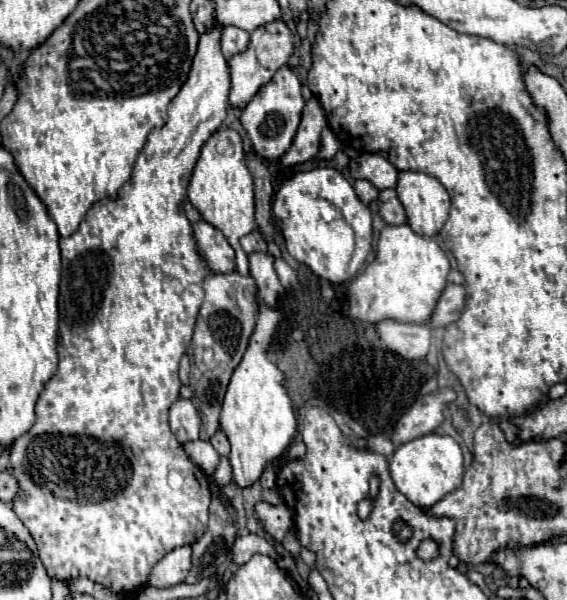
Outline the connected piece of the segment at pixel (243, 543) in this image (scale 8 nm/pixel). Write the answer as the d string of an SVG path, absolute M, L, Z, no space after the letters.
M247 535L247 537L237 537L235 545L233 545L233 563L237 565L243 565L251 559L251 555L255 553L263 553L263 555L269 555L273 557L275 561L281 559L281 555L275 551L275 543L273 541L267 541L267 539L261 539L257 535Z

